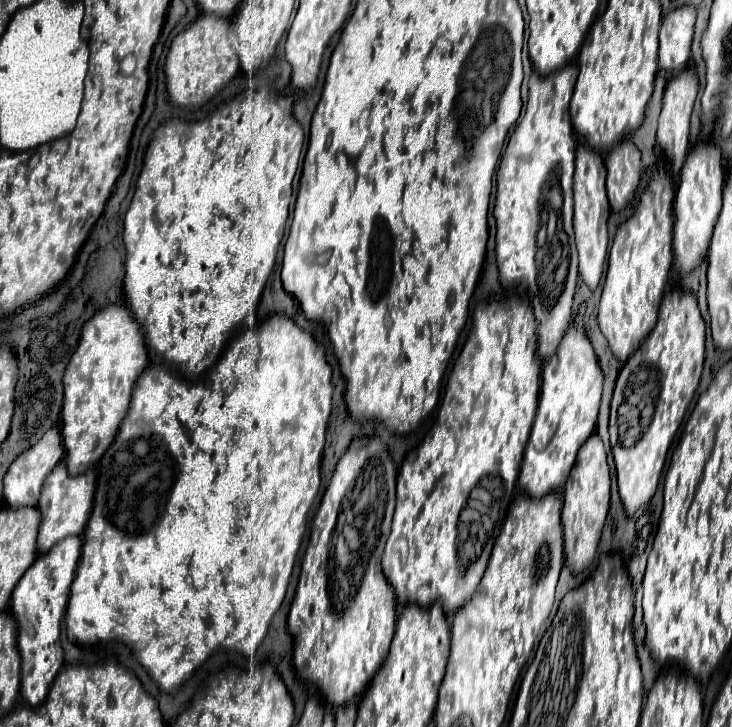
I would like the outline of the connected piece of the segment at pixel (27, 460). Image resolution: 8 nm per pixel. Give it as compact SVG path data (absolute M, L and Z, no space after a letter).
M52 427L52 431L48 431L48 435L44 435L44 439L40 439L40 443L32 445L28 451L20 453L16 457L16 461L12 463L12 467L8 469L8 473L4 477L4 501L6 501L6 505L10 509L36 507L46 477L62 461L62 457L64 457L64 447L62 447L62 439L60 439L60 429Z

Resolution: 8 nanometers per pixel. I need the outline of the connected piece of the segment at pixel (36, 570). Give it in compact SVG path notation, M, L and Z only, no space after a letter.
M68 537L62 539L52 551L40 555L32 567L22 575L20 583L12 593L12 615L18 623L18 651L20 651L20 693L32 705L40 707L46 701L50 683L58 675L64 651L60 643L62 617L70 597L70 585L74 581L74 571L80 561L82 539Z

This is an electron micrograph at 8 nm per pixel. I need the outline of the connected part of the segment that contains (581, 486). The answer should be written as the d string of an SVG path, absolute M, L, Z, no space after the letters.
M594 433L578 453L576 467L568 477L564 489L564 507L562 507L562 525L564 525L564 555L566 565L572 573L582 573L596 557L600 543L602 527L610 507L610 467L606 461L606 449L602 439Z

